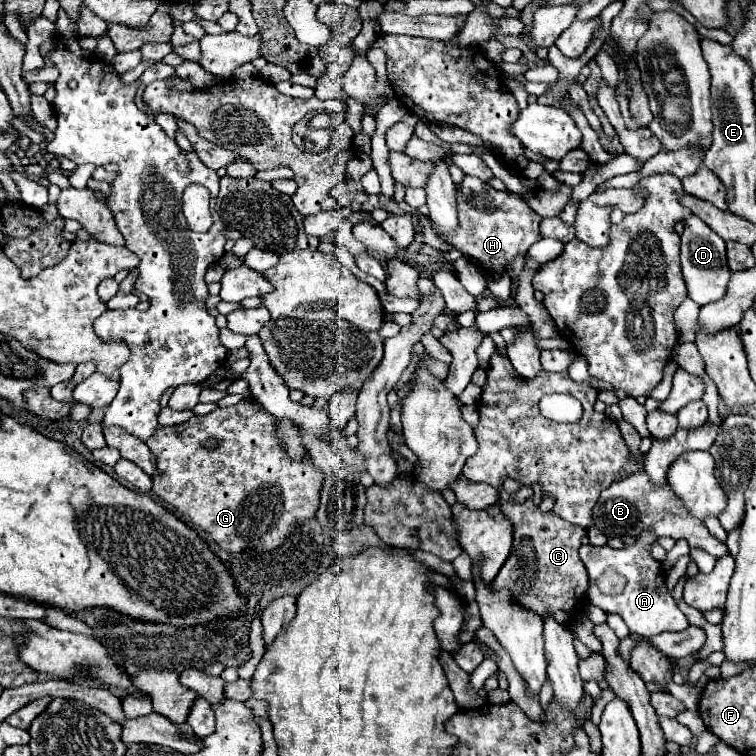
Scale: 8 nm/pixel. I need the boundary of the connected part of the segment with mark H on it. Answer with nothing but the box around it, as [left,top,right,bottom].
[431,176,541,272]

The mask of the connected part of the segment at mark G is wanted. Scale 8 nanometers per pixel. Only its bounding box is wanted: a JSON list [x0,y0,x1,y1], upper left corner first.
[147,400,323,552]

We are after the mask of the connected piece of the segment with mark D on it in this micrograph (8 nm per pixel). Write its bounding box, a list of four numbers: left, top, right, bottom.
[681,216,729,306]

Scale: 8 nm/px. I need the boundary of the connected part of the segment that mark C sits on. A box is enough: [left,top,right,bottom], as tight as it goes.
[493,498,589,622]

